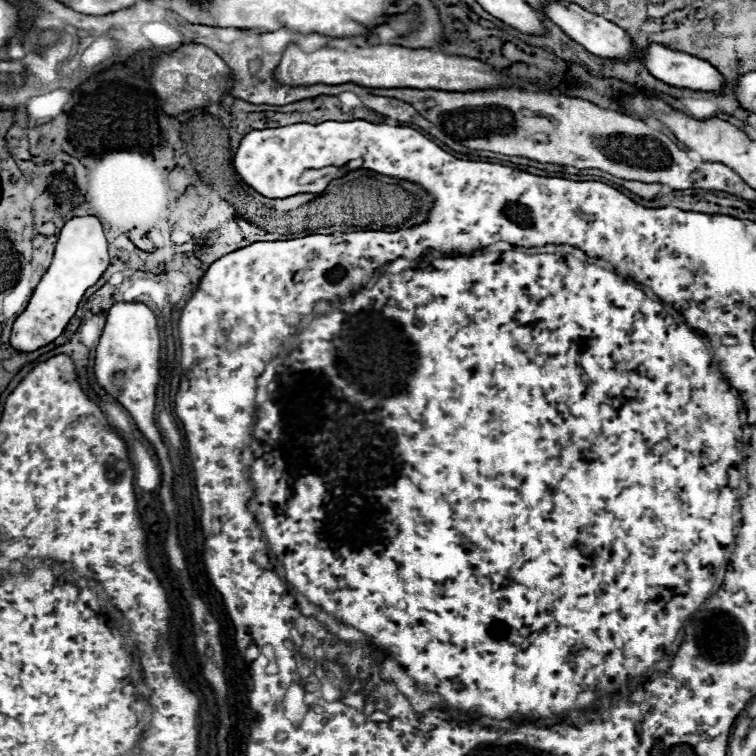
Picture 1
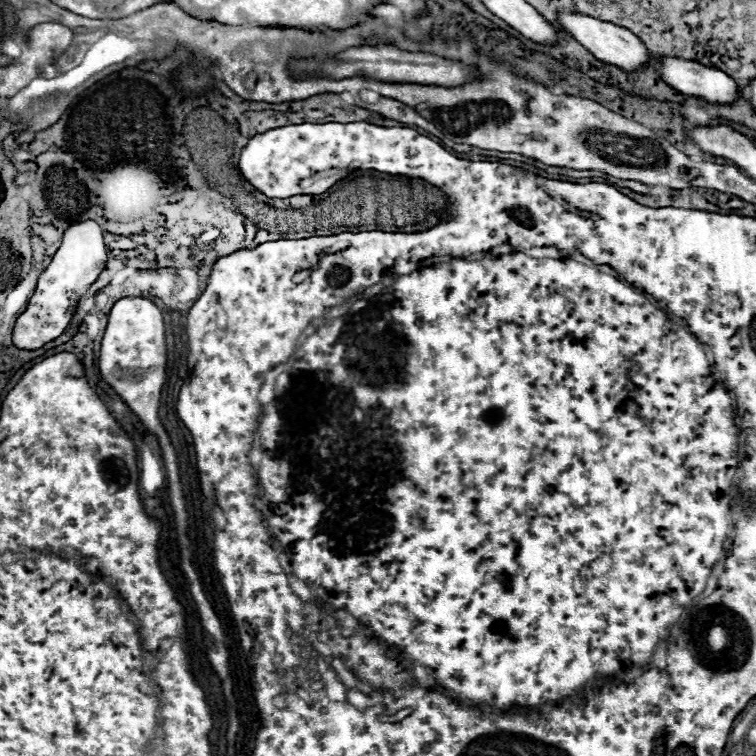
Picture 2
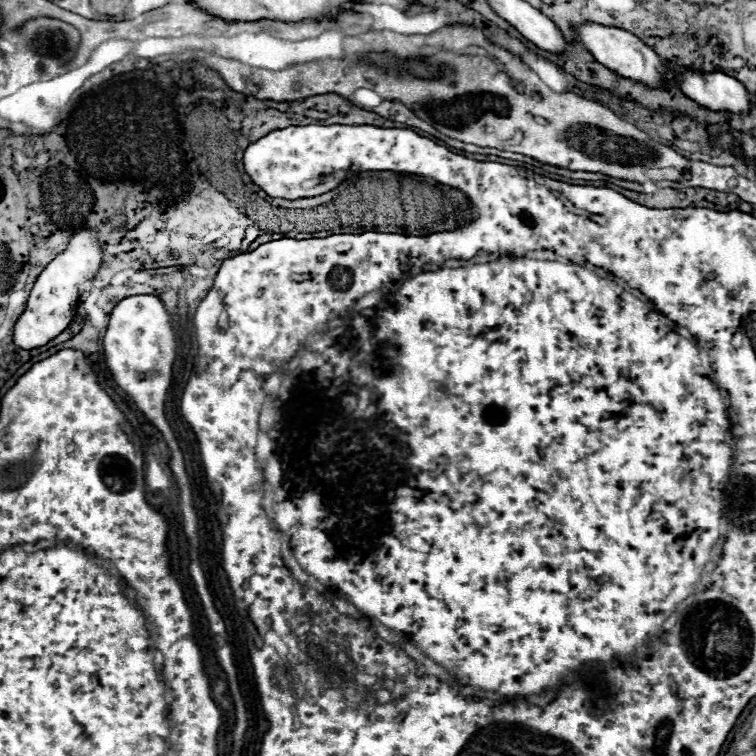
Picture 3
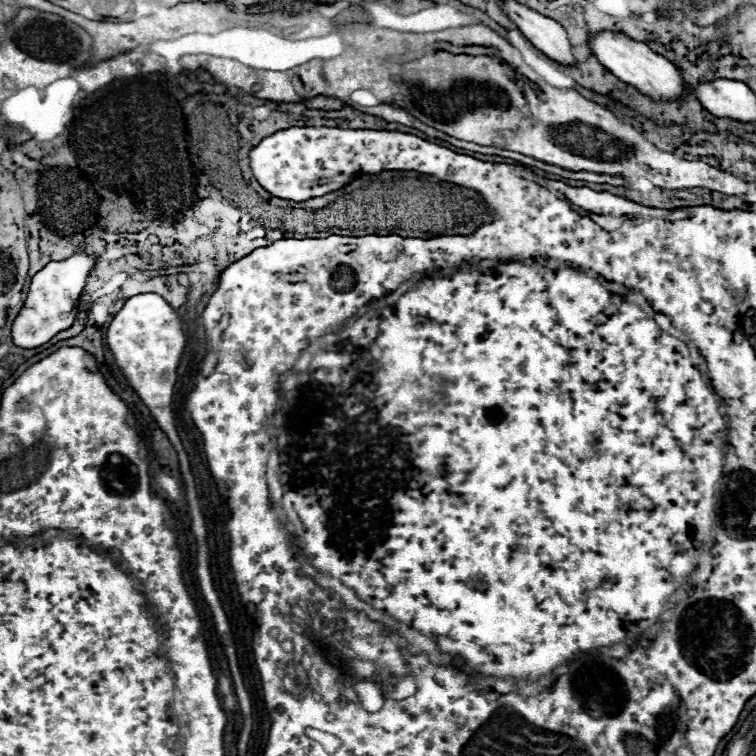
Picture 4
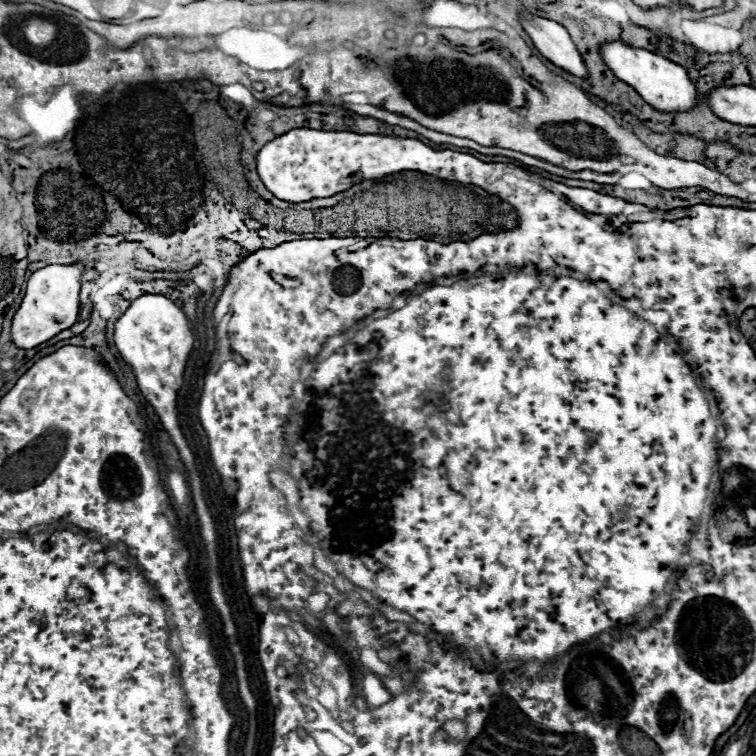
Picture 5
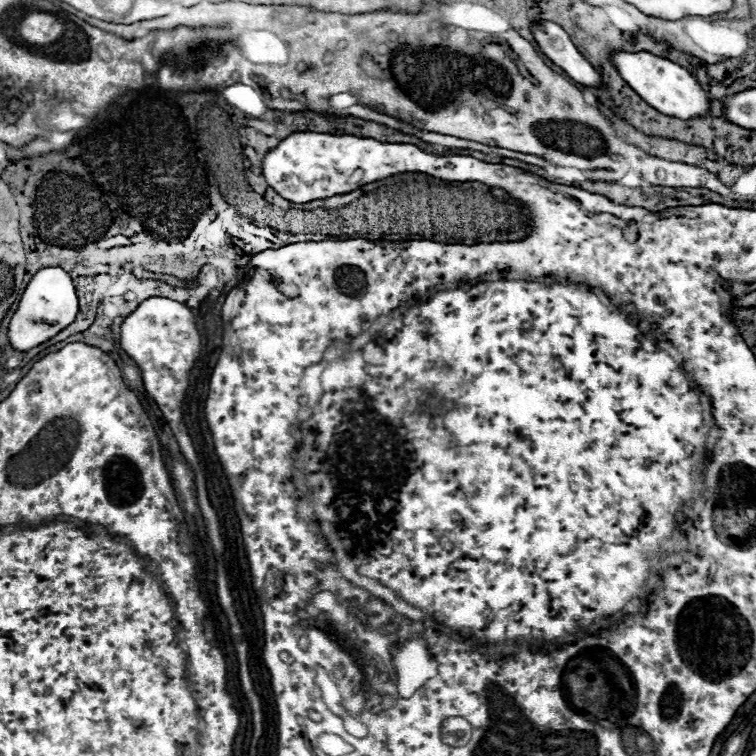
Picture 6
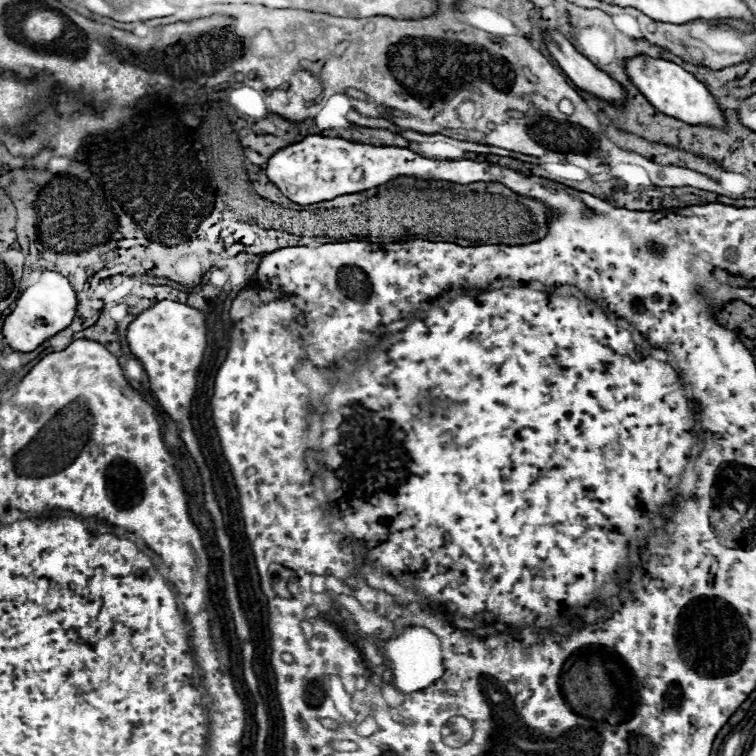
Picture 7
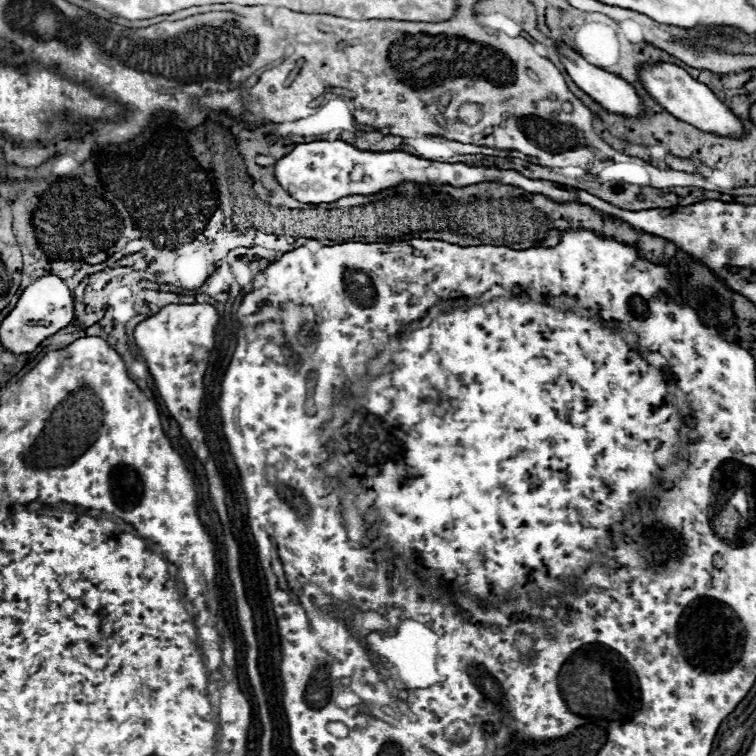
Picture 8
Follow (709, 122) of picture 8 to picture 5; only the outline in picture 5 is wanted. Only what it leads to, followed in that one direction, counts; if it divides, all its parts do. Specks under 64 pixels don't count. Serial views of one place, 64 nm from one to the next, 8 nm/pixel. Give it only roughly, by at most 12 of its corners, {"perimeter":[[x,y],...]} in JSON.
{"perimeter":[[622,42],[602,44],[608,68],[660,112],[690,112],[686,68]]}

